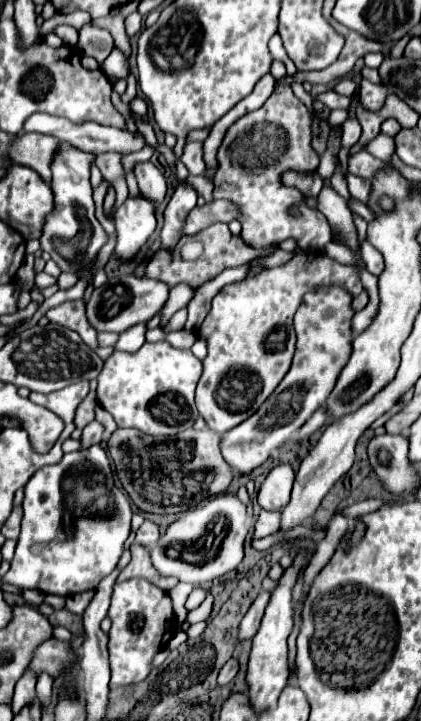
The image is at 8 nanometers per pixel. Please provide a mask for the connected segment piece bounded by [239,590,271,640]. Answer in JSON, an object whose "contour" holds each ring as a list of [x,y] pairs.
{"contour":[[[263,590],[257,600],[251,604],[249,612],[245,614],[243,622],[241,622],[241,628],[239,628],[239,640],[247,640],[247,638],[253,638],[259,630],[259,624],[261,624],[261,618],[265,614],[265,606],[269,602],[269,596],[271,592],[269,590]]]}

